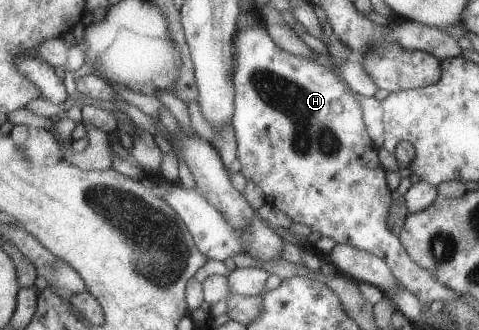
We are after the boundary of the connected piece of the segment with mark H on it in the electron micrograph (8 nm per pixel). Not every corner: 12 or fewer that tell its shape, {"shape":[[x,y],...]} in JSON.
{"shape":[[265,27],[233,39],[240,171],[267,203],[458,298],[412,261],[355,91]]}

